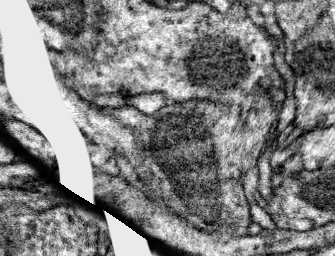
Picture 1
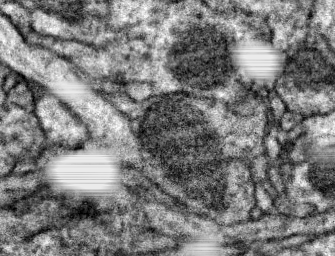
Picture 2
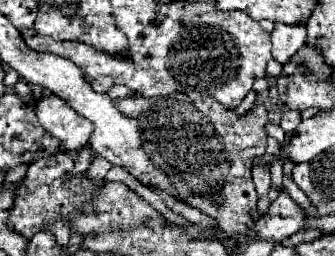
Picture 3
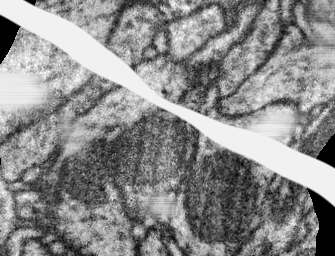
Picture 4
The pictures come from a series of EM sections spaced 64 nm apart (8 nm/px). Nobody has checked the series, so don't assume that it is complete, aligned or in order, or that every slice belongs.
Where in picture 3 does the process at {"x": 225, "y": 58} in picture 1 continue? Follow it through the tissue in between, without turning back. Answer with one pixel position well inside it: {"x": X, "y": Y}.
{"x": 177, "y": 47}

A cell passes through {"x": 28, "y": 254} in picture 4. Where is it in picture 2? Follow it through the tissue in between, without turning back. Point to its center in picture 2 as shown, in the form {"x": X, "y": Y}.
{"x": 170, "y": 221}

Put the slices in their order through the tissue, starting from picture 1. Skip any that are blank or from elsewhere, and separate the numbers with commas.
1, 2, 3, 4

